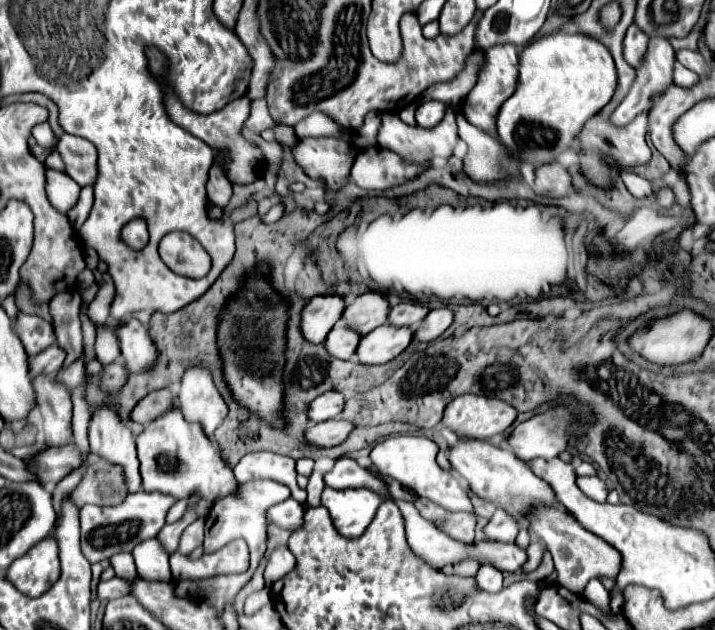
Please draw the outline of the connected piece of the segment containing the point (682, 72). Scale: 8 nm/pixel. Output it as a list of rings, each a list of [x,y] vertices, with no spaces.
[[[679,61],[675,63],[675,73],[673,73],[673,81],[675,81],[675,85],[679,85],[679,87],[693,87],[693,83],[699,79],[695,73],[691,73],[689,69],[685,69]]]

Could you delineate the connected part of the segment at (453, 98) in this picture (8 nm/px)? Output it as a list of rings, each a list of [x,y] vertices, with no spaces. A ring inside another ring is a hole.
[[[477,51],[473,53],[463,71],[449,83],[437,83],[437,87],[429,87],[429,91],[425,91],[421,95],[421,103],[425,101],[441,101],[441,103],[453,103],[455,107],[459,107],[465,99],[465,95],[473,89],[473,85],[477,83],[477,71],[481,69],[481,63],[485,61],[483,53]]]

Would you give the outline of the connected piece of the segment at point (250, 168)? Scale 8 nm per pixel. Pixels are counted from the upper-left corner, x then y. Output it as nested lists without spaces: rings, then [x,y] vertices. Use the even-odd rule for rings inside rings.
[[[164,86],[165,111],[169,115],[169,119],[173,119],[173,123],[185,127],[189,133],[197,135],[199,139],[203,139],[213,151],[217,151],[219,165],[225,169],[227,179],[233,185],[249,185],[253,181],[257,181],[263,175],[265,169],[265,155],[263,151],[249,139],[245,139],[243,135],[243,123],[249,117],[251,99],[249,97],[239,97],[231,103],[227,103],[223,109],[208,115],[197,115],[197,113],[189,113],[181,101],[175,96],[170,86]]]

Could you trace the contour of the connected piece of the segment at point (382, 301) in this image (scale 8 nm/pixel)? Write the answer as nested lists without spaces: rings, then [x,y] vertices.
[[[367,291],[359,295],[351,305],[345,307],[345,323],[353,327],[355,331],[361,331],[367,335],[375,327],[381,327],[387,323],[389,317],[389,301],[379,291]]]

